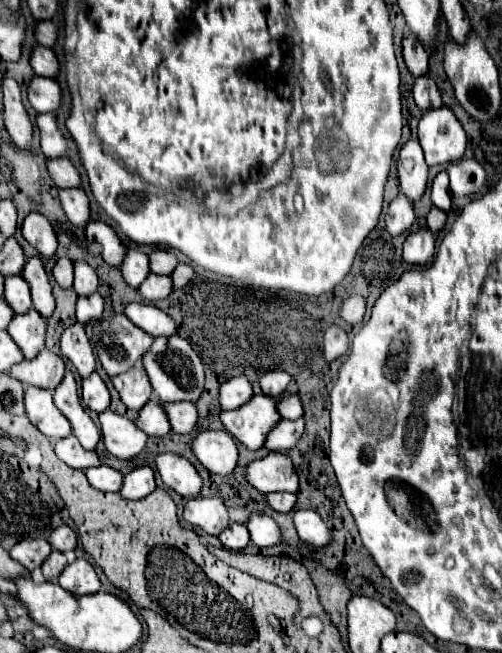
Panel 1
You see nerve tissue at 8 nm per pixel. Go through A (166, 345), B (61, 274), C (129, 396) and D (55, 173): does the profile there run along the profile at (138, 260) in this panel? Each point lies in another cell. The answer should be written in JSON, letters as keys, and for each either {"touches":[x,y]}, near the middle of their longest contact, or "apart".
{"A":"apart","B":"apart","C":"apart","D":"apart"}

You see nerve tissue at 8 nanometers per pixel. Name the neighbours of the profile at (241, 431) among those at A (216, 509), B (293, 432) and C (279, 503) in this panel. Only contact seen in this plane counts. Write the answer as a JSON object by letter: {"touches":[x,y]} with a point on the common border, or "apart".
{"A":"apart","B":{"touches":[270,430]},"C":"apart"}

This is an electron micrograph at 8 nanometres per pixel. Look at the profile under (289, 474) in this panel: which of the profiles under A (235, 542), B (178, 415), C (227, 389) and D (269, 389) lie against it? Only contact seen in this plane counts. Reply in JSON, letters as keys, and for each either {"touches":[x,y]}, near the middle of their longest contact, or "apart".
{"A":"apart","B":"apart","C":"apart","D":"apart"}

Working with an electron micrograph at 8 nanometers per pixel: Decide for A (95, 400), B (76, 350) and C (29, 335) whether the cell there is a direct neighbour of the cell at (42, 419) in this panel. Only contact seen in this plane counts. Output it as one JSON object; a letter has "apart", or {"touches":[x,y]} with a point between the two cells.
{"A":"apart","B":"apart","C":"apart"}

